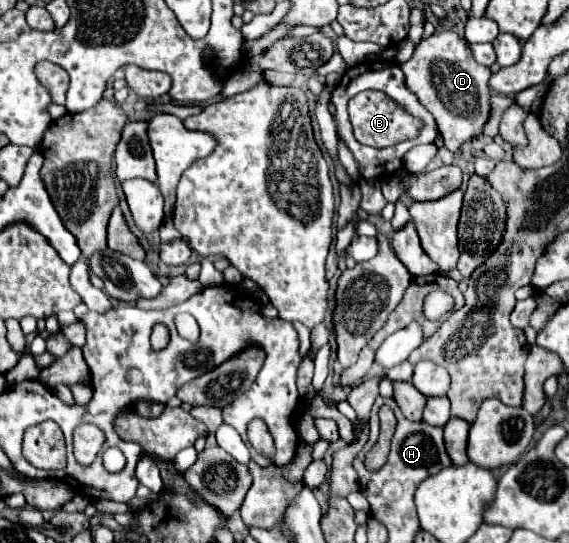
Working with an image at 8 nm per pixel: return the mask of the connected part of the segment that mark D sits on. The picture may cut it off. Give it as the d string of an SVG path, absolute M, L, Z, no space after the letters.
M436 31L424 39L414 55L400 65L406 75L406 87L434 115L438 131L450 151L464 141L482 135L482 127L490 113L490 67L474 61L466 39L454 31Z

